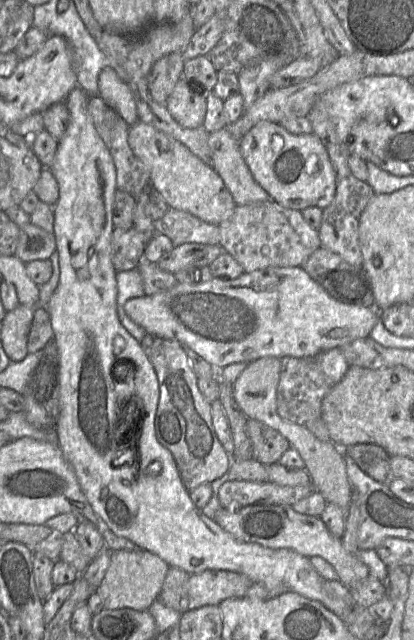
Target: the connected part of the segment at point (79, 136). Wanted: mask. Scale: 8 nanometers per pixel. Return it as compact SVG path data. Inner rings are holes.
M78 85L65 98L69 124L58 142L49 168L59 185L53 233L59 254L60 279L47 307L60 357L59 417L55 430L57 443L74 470L83 493L111 532L127 538L137 548L157 555L170 567L177 567L189 575L204 571L234 572L263 584L276 595L292 592L320 602L344 622L375 621L370 608L355 604L353 612L345 602L328 594L323 588L324 580L308 557L290 549L270 549L255 543L239 542L214 519L205 516L193 504L173 455L158 442L155 431L160 395L157 375L140 342L124 328L117 313L116 270L111 260L116 168L88 113L89 99L87 92ZM125 372L133 375L133 384L121 382L117 377L122 377Z

